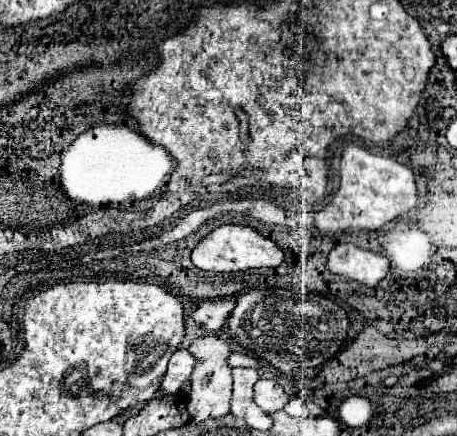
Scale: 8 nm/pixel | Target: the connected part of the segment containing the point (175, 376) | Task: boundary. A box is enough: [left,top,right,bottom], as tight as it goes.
[158,349,196,395]

